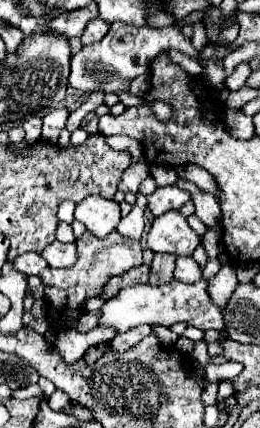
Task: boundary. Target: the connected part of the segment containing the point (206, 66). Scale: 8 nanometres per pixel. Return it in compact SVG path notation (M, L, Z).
M113 22L109 32L101 42L95 42L91 46L83 46L73 58L71 58L71 74L69 74L69 86L77 90L103 90L103 92L117 92L123 88L129 88L129 82L135 76L147 74L147 64L165 50L178 50L185 52L187 56L195 58L203 72L201 78L207 86L221 86L225 80L225 70L221 64L221 58L201 58L197 50L191 46L191 40L185 38L177 26L167 28L147 28L125 22Z

